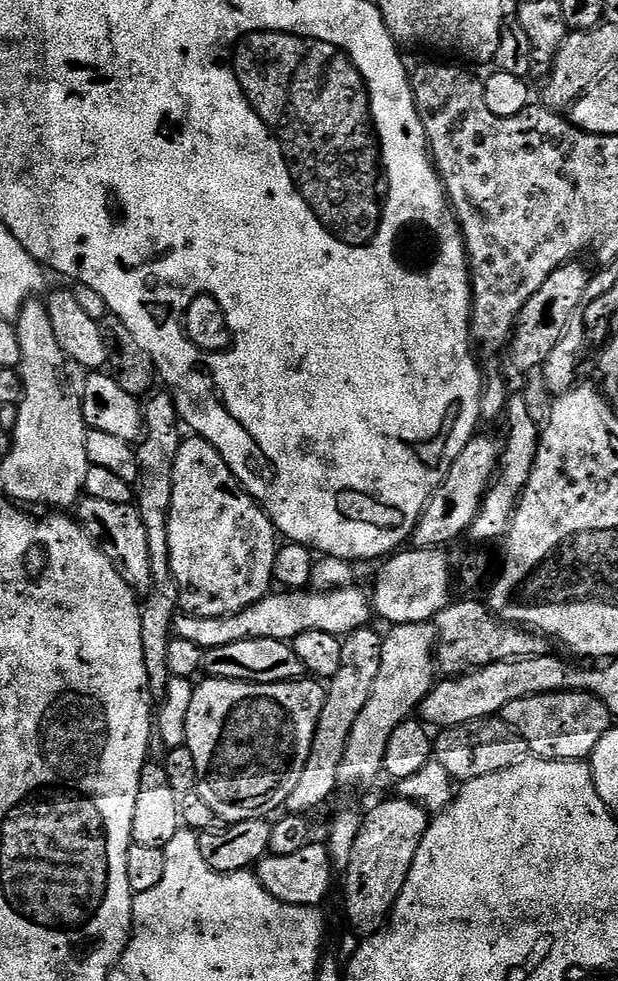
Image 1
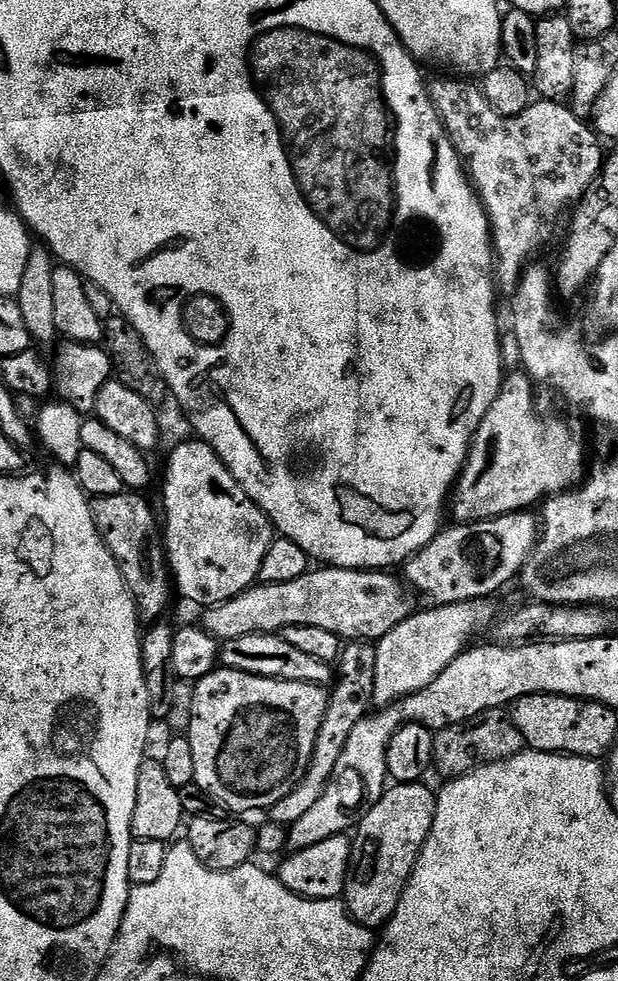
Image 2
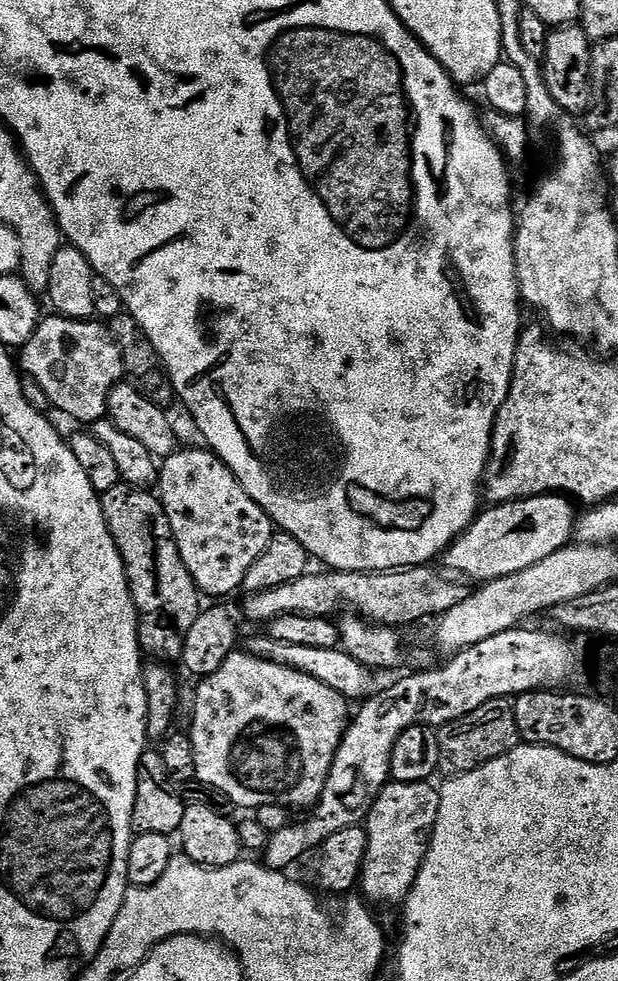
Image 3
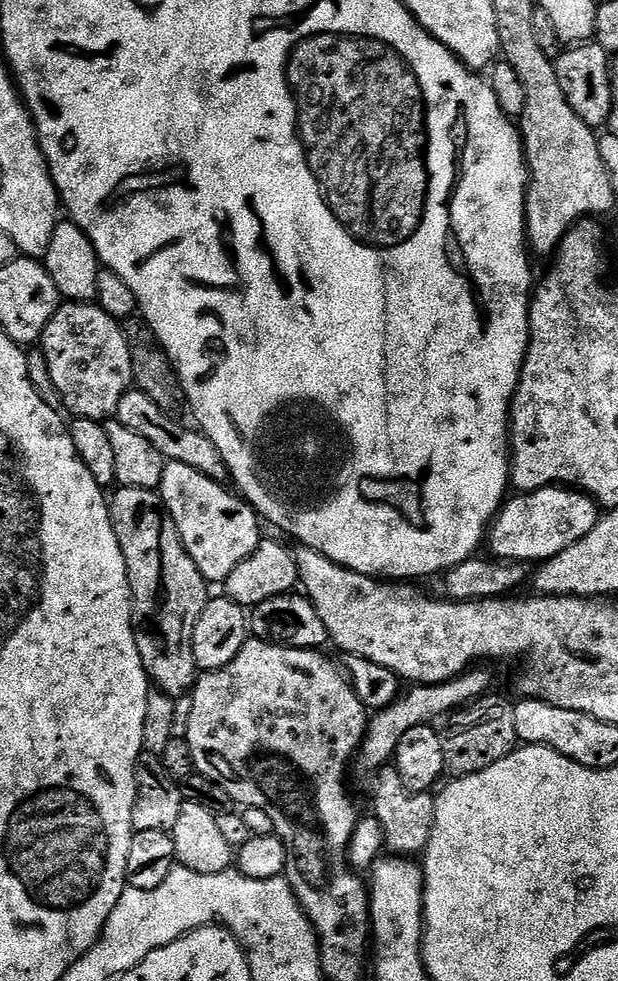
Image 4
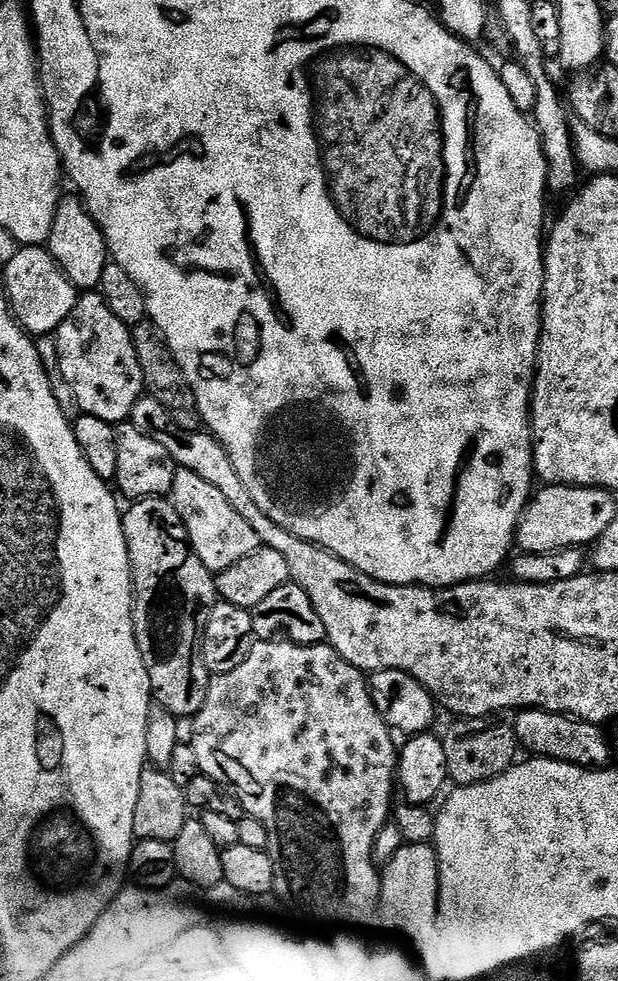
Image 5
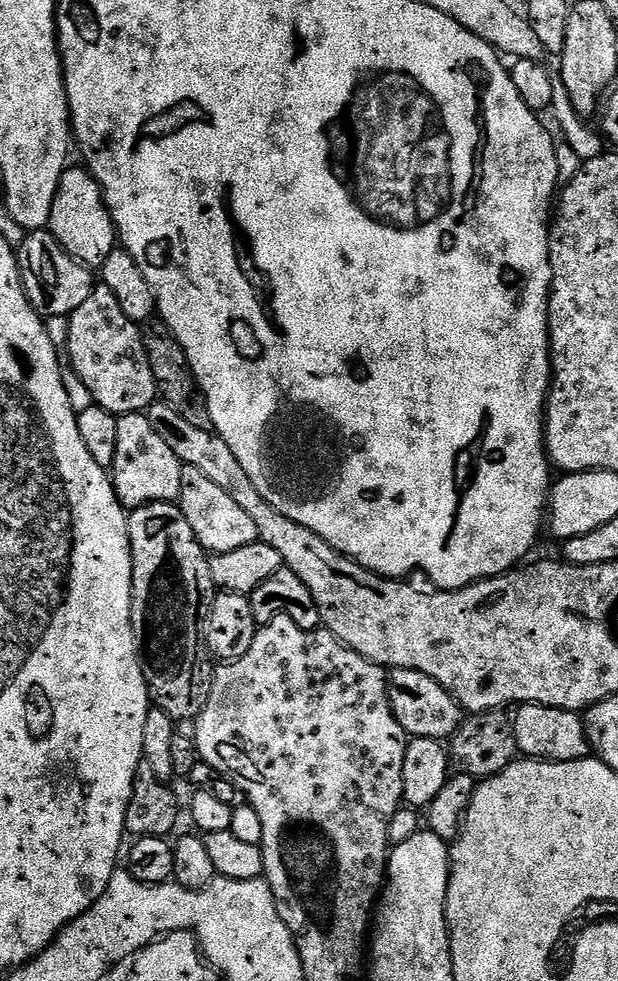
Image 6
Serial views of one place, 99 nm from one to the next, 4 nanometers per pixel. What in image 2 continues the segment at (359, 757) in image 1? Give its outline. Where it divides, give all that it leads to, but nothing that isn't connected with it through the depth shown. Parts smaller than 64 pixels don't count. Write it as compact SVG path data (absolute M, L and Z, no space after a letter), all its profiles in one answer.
M476 599L457 604L428 606L430 608L425 612L416 610L412 616L390 630L375 645L377 661L374 667L373 705L377 709L387 708L389 704L397 704L402 698L430 686L430 682L434 682L434 678L438 678L438 674L442 674L446 666L450 666L450 662L454 662L454 658L458 658L473 643L472 636L478 635L482 630L491 629L498 615L498 609L492 603L491 599Z

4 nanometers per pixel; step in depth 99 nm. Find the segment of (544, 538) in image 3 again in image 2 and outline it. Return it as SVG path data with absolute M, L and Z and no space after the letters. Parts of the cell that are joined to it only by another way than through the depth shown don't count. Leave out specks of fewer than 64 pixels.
M523 511L510 515L498 516L476 524L454 524L452 528L443 527L423 550L405 561L403 570L405 581L415 590L426 594L435 605L457 604L460 601L489 599L508 582L519 577L529 554L536 548L539 540L540 524L532 516L533 513Z

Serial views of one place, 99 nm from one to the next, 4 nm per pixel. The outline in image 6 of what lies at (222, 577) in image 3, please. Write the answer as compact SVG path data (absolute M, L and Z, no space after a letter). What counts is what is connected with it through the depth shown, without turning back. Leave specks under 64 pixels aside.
M185 466L182 470L182 490L178 501L186 522L190 522L190 530L194 530L194 538L205 552L215 554L238 550L241 546L250 546L259 541L258 526L250 519L250 514L234 502L234 498L218 482L210 482L202 470Z

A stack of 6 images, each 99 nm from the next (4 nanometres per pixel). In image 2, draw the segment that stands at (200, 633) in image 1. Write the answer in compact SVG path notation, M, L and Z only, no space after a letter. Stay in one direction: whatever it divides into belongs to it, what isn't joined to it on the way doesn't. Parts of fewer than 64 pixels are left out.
M331 566L317 569L291 582L252 585L226 603L204 608L201 627L222 642L258 632L278 634L290 626L321 627L346 642L378 642L416 610L415 595L393 573Z

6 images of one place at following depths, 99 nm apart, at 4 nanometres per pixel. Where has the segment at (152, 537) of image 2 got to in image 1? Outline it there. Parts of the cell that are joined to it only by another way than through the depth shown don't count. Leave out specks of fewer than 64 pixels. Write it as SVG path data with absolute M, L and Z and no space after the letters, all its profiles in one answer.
M84 496L75 505L74 516L81 528L110 558L114 570L130 586L137 597L147 597L152 585L150 574L150 541L146 538L146 525L142 523L140 511L135 503L119 504L118 502L102 502L98 498Z

